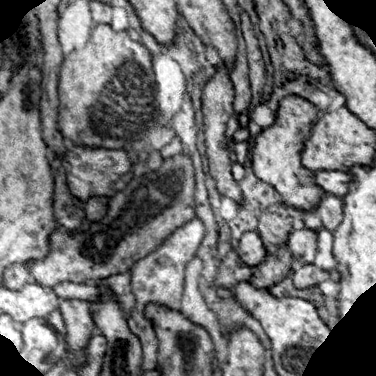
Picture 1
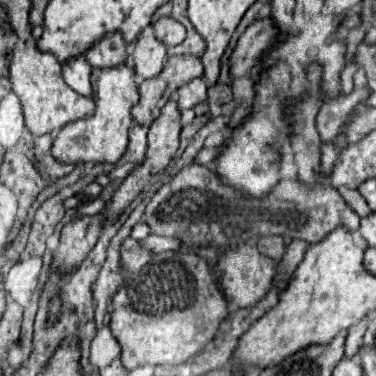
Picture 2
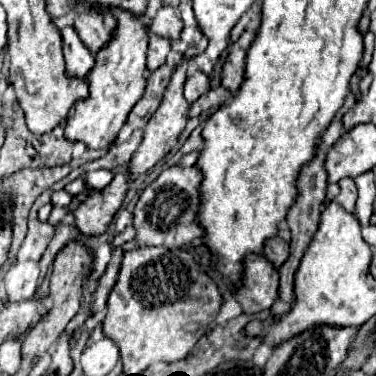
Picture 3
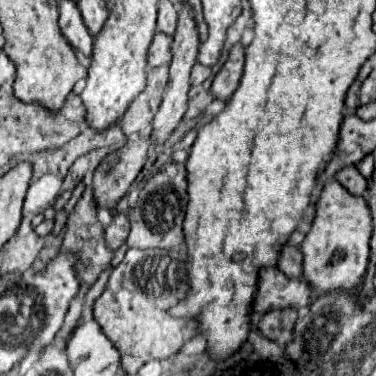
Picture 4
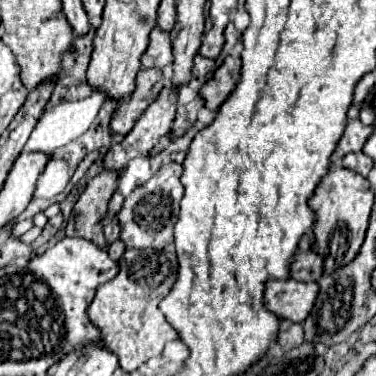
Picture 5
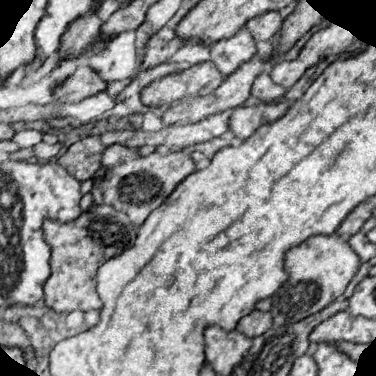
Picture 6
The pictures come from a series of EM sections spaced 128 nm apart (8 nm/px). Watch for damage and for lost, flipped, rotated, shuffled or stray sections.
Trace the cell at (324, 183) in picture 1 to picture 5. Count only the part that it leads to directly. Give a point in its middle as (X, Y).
(72, 4)

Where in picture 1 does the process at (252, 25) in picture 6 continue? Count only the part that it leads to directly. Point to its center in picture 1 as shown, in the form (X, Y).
(306, 276)

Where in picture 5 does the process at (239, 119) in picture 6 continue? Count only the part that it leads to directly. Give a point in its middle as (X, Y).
(216, 91)

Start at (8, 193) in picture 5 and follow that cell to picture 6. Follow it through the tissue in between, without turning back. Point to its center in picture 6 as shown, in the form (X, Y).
(83, 83)

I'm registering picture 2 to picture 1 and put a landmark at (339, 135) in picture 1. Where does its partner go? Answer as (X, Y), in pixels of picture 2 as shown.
(46, 114)

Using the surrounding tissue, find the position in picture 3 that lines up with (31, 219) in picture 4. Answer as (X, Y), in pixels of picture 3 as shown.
(31, 219)

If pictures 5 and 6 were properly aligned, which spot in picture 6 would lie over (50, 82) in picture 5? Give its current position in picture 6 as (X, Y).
(124, 26)

